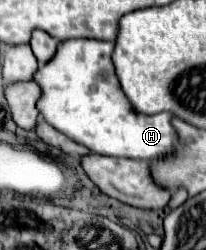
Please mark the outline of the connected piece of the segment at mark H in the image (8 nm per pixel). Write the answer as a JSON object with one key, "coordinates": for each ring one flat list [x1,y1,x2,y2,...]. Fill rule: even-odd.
{"coordinates":[[68,40,66,44,60,44,54,60,40,66,38,76,34,78,44,92,38,102,42,118,94,154,150,162,174,154,178,150,178,134,172,126,172,114,160,112,146,116,130,108,118,88,118,78,114,76,110,60,112,50,114,42,100,40]]}

